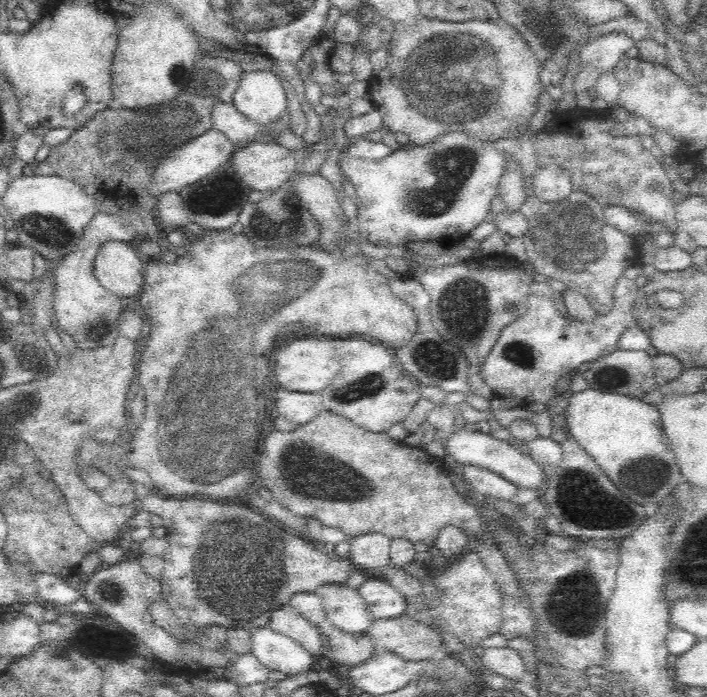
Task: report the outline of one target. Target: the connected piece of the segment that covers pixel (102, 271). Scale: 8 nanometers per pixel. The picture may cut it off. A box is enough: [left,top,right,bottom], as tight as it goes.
[93,239,145,298]

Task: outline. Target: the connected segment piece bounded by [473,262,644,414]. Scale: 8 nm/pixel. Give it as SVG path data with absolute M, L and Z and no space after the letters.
M640 262L624 271L624 274L616 281L612 308L606 314L597 313L591 319L568 317L568 314L559 311L556 307L554 292L548 282L534 285L528 310L501 330L490 352L473 371L476 371L489 385L495 396L517 398L520 407L543 404L547 407L557 407L559 414L565 413L568 399L564 399L562 395L556 393L554 390L555 382L560 376L575 368L581 368L585 363L613 353L619 348L617 342L622 332L625 331L625 328L636 325L633 304L638 298L638 286L634 280L643 274L643 266L644 263Z

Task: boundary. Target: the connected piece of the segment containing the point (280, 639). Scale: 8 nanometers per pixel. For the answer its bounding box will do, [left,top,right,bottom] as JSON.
[251,628,313,675]

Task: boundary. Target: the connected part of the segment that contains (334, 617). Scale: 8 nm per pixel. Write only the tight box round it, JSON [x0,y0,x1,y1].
[317,583,373,634]

